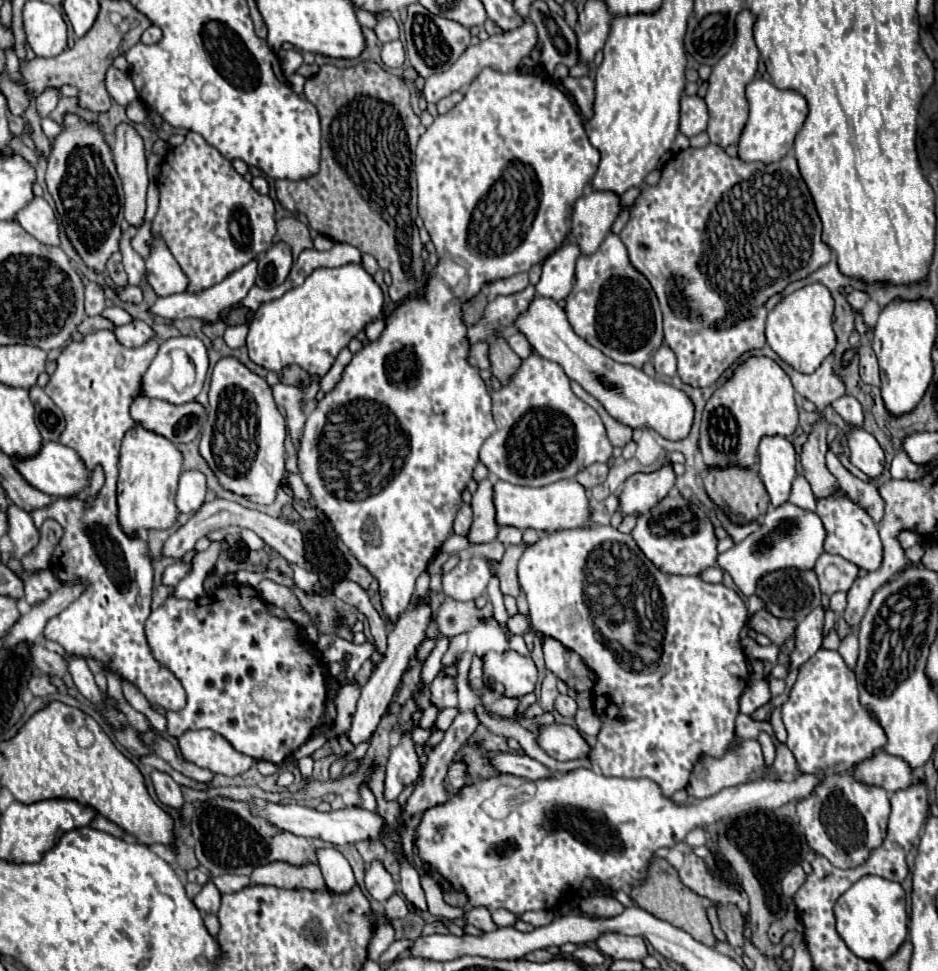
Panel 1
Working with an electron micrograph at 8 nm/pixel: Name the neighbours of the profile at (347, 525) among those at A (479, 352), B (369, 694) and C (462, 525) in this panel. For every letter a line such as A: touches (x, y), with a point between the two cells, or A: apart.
A: touches (467, 362)
B: touches (401, 614)
C: touches (455, 516)

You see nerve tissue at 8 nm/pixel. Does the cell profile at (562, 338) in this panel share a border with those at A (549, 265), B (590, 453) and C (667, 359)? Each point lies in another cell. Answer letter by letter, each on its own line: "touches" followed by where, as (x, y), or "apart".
A: touches (547, 297)
B: touches (555, 363)
C: touches (663, 378)

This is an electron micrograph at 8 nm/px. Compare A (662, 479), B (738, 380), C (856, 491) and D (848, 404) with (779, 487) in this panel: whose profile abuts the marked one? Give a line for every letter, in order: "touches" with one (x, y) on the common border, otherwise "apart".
A: apart
B: touches (764, 438)
C: apart
D: apart

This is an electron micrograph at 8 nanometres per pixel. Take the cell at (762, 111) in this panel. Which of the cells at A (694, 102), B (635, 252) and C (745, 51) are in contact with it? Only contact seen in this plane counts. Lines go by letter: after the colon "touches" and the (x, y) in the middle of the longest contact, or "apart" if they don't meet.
A: apart
B: touches (762, 161)
C: touches (748, 110)

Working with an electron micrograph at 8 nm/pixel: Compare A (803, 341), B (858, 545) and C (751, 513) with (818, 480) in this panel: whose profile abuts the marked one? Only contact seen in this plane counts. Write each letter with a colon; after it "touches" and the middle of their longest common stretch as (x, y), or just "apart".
A: apart
B: touches (829, 496)
C: apart

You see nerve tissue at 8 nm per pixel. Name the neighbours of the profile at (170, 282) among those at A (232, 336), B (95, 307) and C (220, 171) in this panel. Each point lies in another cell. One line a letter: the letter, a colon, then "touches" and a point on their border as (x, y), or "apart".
A: apart
B: apart
C: touches (174, 258)

